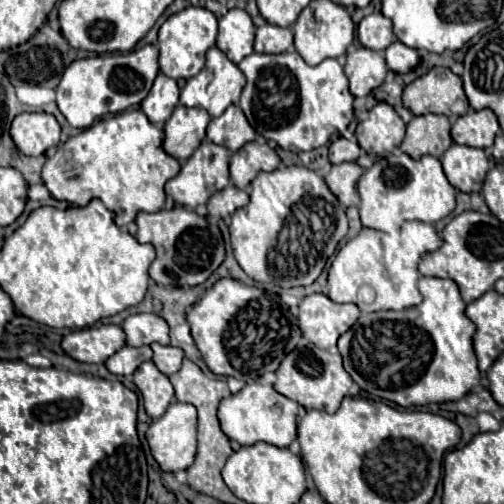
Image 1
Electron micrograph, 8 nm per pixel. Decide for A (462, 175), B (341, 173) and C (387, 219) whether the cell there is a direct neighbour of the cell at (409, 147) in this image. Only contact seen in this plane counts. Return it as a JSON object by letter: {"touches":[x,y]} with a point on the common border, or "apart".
{"A":{"touches":[445,151]},"B":"apart","C":{"touches":[417,158]}}

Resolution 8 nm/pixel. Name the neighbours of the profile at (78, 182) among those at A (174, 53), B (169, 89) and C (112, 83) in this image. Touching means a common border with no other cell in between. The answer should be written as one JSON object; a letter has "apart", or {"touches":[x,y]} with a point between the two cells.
{"A":"apart","B":{"touches":[148,118]},"C":{"touches":[108,114]}}

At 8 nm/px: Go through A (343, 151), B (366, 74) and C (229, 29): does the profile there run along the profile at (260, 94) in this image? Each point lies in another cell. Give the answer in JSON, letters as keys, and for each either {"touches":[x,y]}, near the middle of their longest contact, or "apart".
{"A":{"touches":[335,136]},"B":{"touches":[347,80]},"C":{"touches":[245,57]}}

